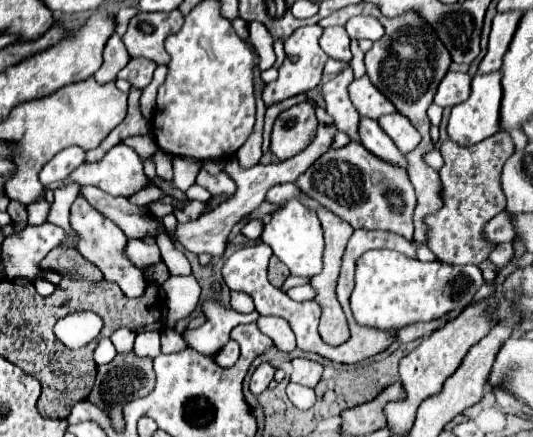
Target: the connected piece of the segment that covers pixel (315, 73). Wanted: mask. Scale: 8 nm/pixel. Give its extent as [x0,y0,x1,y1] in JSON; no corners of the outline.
[264,24,330,104]

